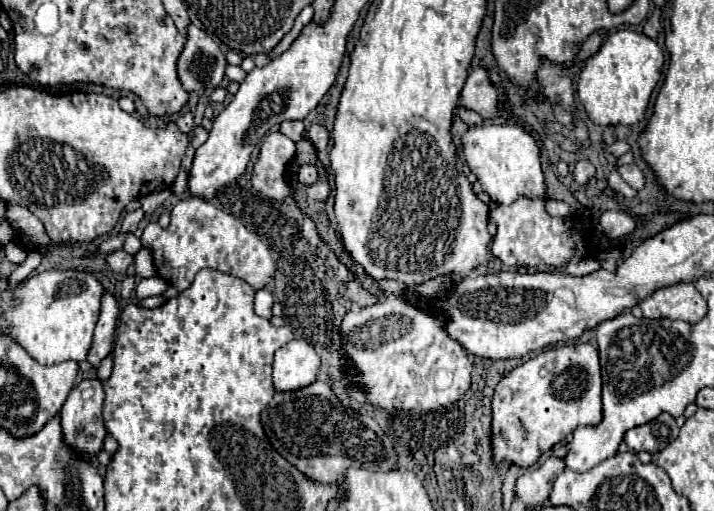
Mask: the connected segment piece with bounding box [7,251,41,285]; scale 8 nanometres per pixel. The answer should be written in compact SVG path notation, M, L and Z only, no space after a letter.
M29 251L29 253L27 253L27 259L11 273L11 277L7 279L7 283L9 283L9 285L17 285L17 283L25 281L25 279L39 267L39 263L41 263L41 255L39 255L37 251Z

